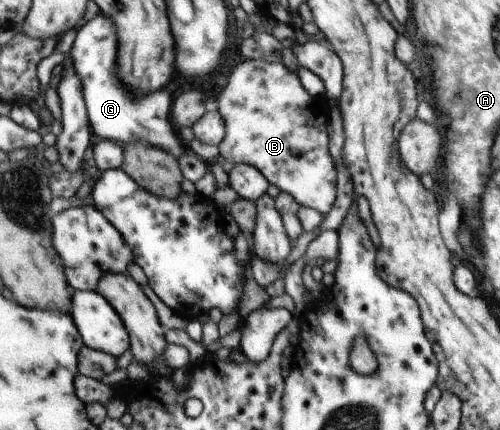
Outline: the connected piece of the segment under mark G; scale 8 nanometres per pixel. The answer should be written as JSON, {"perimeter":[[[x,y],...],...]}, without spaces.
{"perimeter":[[[101,16],[95,18],[78,28],[78,32],[69,56],[73,66],[79,74],[82,85],[83,101],[90,131],[95,139],[112,141],[120,146],[134,141],[141,141],[147,145],[162,149],[171,157],[179,159],[188,149],[179,139],[176,128],[169,124],[169,108],[171,98],[163,90],[153,92],[141,100],[135,100],[129,92],[125,92],[115,80],[115,34],[113,24]]]}

